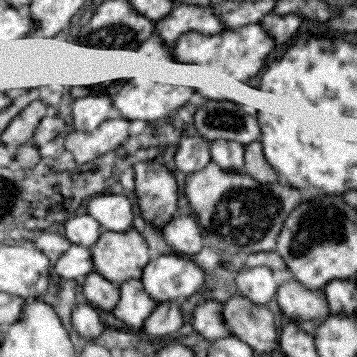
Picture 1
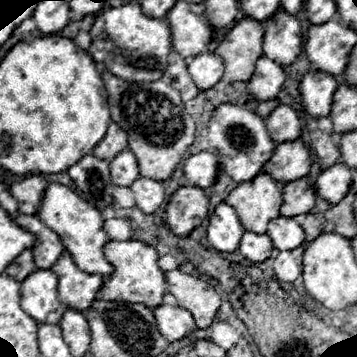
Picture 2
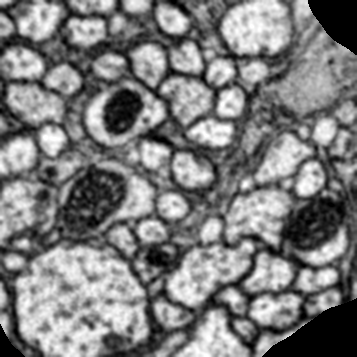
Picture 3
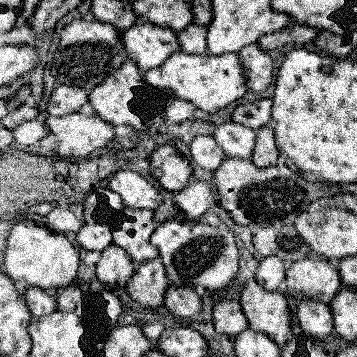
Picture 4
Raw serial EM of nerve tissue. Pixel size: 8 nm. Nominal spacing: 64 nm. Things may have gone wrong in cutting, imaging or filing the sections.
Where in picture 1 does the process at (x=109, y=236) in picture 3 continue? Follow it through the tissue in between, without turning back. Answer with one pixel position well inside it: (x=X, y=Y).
(x=256, y=166)

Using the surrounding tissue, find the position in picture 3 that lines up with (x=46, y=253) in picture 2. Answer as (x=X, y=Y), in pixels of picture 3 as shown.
(x=230, y=308)

